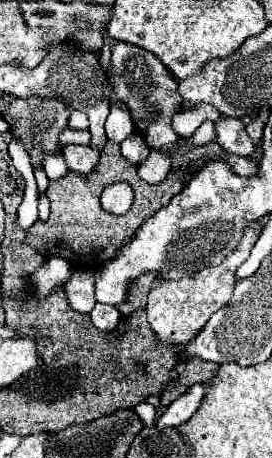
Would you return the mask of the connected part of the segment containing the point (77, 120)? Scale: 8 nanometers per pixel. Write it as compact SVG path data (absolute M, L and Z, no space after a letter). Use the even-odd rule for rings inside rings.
M72 111L70 119L68 119L68 125L72 129L88 129L88 115L82 113L82 111Z

